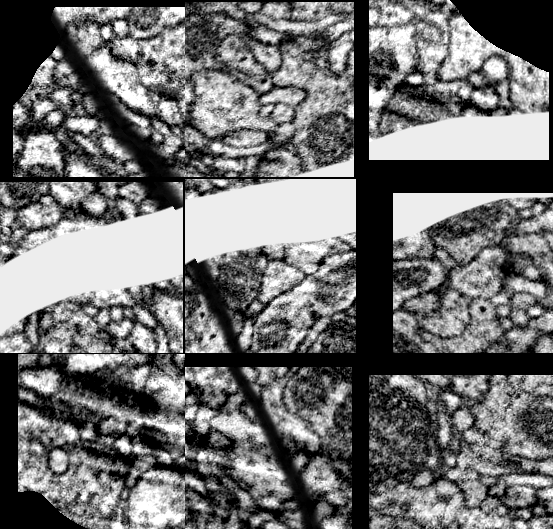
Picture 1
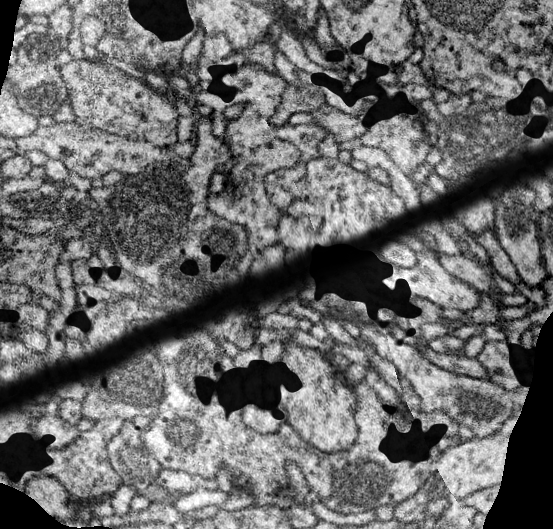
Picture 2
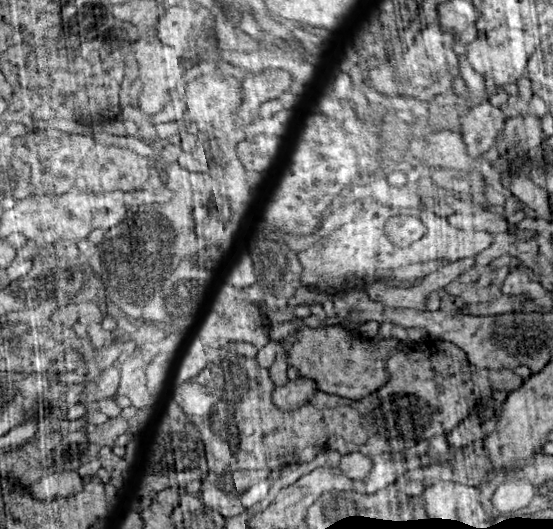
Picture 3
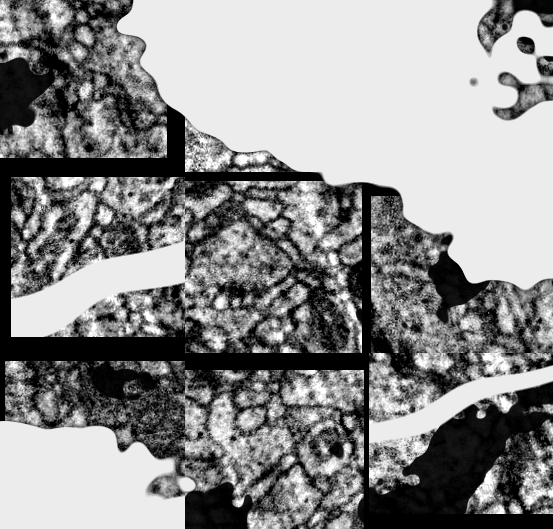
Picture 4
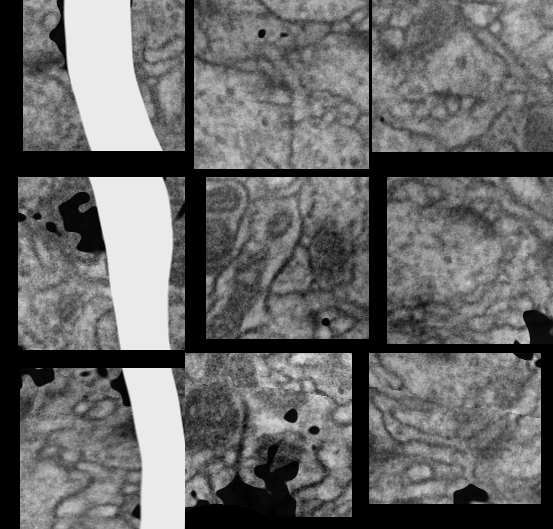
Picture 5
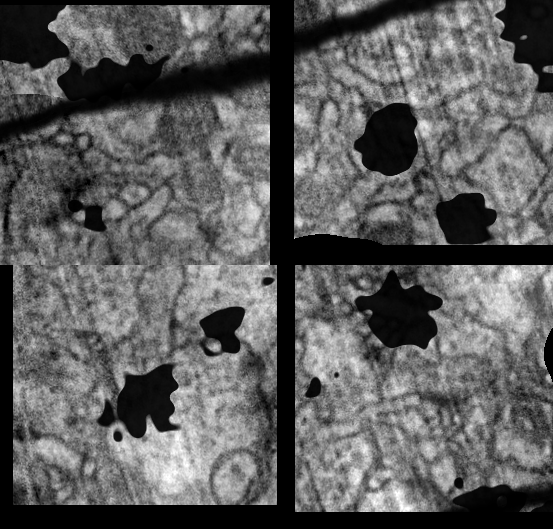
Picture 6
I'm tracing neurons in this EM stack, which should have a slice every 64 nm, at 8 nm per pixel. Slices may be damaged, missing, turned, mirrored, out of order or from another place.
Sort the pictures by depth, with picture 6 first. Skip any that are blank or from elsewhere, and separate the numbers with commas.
6, 4, 5, 1, 2, 3

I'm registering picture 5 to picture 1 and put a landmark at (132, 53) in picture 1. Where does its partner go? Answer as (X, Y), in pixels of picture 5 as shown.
(497, 359)

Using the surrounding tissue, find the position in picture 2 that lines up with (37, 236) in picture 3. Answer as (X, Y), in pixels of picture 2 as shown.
(58, 159)

